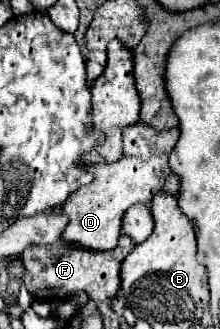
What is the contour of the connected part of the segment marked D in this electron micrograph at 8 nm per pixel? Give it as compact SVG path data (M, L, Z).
M135 123L123 131L123 159L115 163L97 163L91 167L95 173L93 183L77 189L63 205L63 211L69 215L69 227L63 233L63 239L73 245L81 245L93 251L109 251L117 247L121 235L121 221L125 211L135 203L151 203L153 195L161 189L175 193L179 179L169 167L169 153L179 141L181 131L155 131L145 123Z

